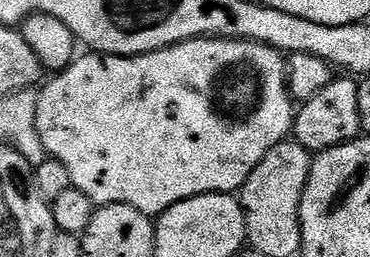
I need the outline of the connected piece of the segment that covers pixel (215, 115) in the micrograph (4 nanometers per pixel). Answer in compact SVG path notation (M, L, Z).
M203 37L189 39L159 51L149 51L147 55L82 54L79 54L65 71L57 72L51 78L54 80L50 84L47 82L38 91L36 129L40 133L40 141L44 141L47 156L60 161L60 165L64 165L64 169L68 169L70 186L80 189L80 193L84 193L84 197L91 199L98 207L119 203L128 205L145 215L157 217L168 209L172 209L172 205L176 205L180 201L188 201L192 197L241 192L252 169L256 169L256 165L260 165L260 161L264 161L264 157L268 157L268 153L273 147L287 142L288 136L294 130L296 104L290 95L290 86L286 80L287 60L284 58L283 52L272 49L263 43L253 43L250 39Z

